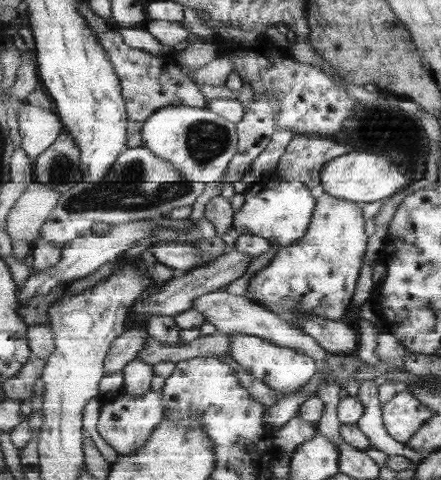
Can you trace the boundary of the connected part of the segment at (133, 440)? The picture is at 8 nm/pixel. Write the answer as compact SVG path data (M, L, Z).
M163 390L135 397L123 395L102 404L97 422L98 433L110 444L118 457L129 456L141 449L164 420Z

